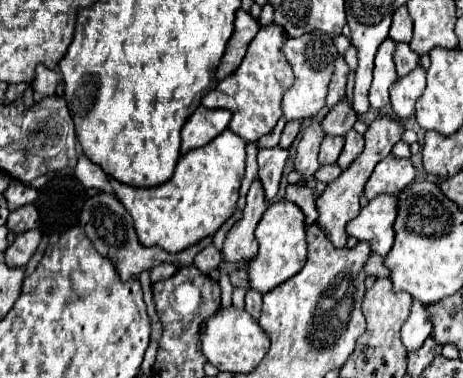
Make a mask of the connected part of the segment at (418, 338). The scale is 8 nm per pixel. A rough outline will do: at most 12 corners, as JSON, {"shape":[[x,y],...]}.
{"shape":[[414,299],[402,325],[402,343],[416,351],[432,333],[426,305]]}

